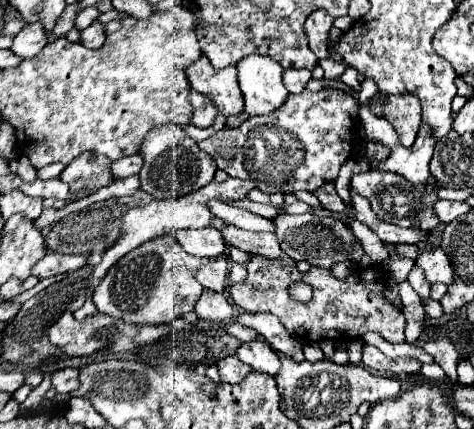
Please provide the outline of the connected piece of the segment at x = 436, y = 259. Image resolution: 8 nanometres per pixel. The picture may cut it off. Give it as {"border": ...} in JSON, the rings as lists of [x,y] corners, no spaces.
{"border":[[[428,248],[424,250],[416,264],[424,270],[426,274],[426,280],[430,284],[434,282],[442,282],[442,284],[448,284],[452,282],[452,266],[450,266],[450,260],[446,258],[446,254],[442,252],[442,248]]]}

